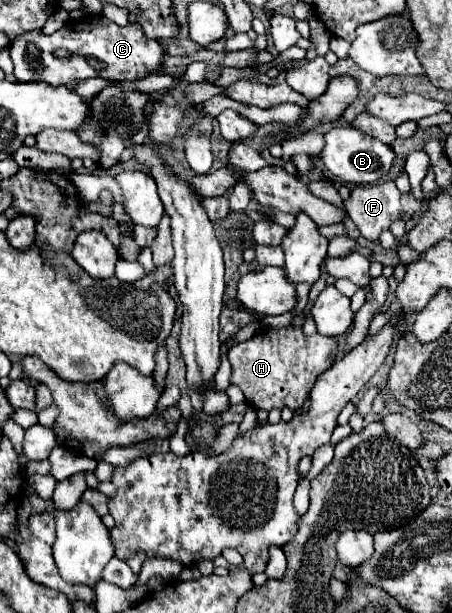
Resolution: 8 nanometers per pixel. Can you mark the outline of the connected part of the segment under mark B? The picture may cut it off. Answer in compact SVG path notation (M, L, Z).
M334 127L326 133L326 145L322 149L322 161L326 165L326 169L342 179L344 183L352 183L352 185L368 185L368 183L376 183L382 177L386 177L386 173L392 167L394 161L394 151L390 145L372 139L370 135L366 135L364 131L358 131L354 127Z

